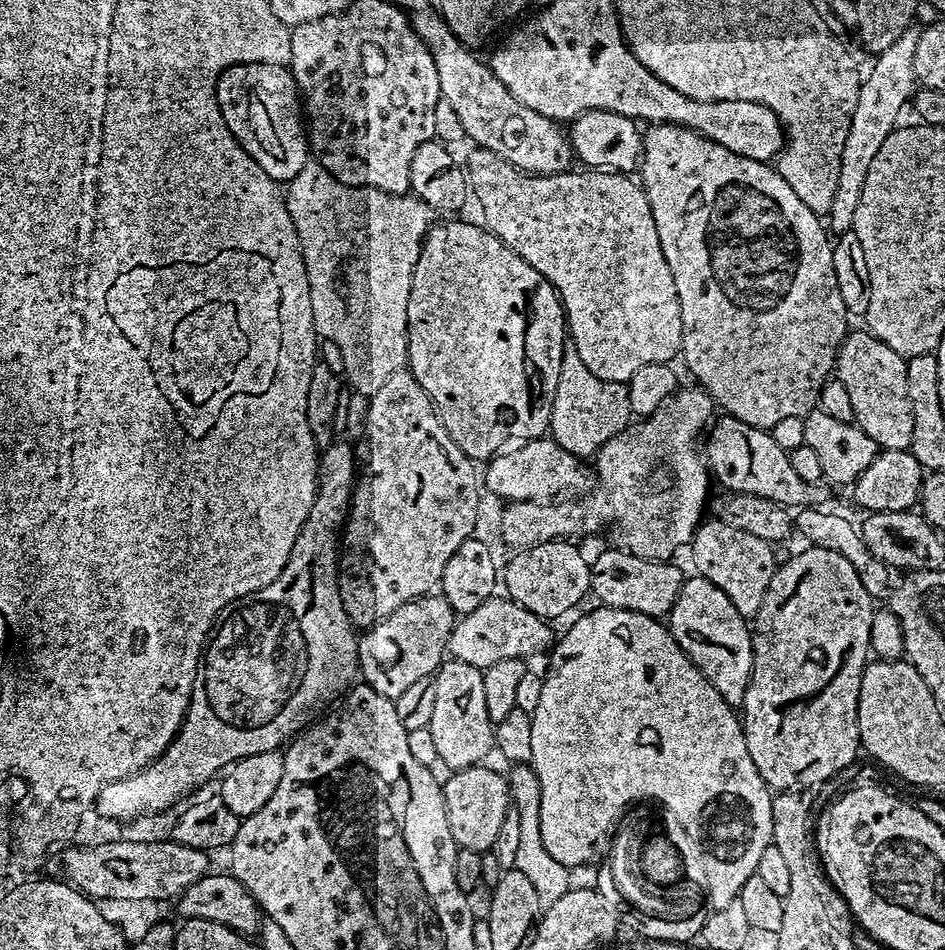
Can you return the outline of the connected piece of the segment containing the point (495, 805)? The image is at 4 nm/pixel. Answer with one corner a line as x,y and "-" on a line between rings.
473,766
457,768
447,781
443,781
446,819
450,822
450,834
454,834
457,849
483,853
492,850
502,820
510,807
510,793
507,779
492,768

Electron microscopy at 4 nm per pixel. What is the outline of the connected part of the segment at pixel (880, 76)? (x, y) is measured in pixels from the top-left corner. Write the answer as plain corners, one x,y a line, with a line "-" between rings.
911,26
896,42
891,43
875,57
872,69
867,69
861,79
858,90
858,106
854,106
854,118
850,118
850,134
846,134
846,146
842,146
842,166
838,170
838,190
834,190
834,202
830,202
830,210
826,224
833,233
852,232
854,210
858,210
858,198
862,198
862,186
866,182
866,174
870,174
870,162
882,150
882,142
890,133
896,131
901,123
900,111
904,103
913,99
918,88
914,74
914,50
918,50
918,38
921,29

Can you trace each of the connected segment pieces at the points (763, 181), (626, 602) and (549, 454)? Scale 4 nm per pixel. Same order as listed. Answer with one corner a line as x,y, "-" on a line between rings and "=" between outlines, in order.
653,124
643,137
644,150
638,180
650,202
650,214
654,214
654,226
658,230
658,242
662,242
662,254
666,254
666,266
670,266
670,274
674,274
674,290
678,290
678,306
682,314
680,352
685,366
700,379
701,386
724,407
727,415
750,426
772,430
779,420
788,420
791,416
803,417
819,401
820,388
833,375
837,351
850,330
850,315
834,272
833,241
828,240
829,229
822,223
821,217
812,212
810,206
794,194
794,190
790,190
786,178
782,178
771,163
734,154
734,150
726,150
726,146
715,144
702,133
682,124
=
608,548
591,561
591,595
597,596
604,606
615,606
641,612
647,616
664,618
669,615
685,575
680,568
668,560
648,560
645,556
635,556
631,550
=
551,438
521,440
513,443
511,446
505,447
487,461
486,467
488,469
485,472
483,469
482,480
486,488
486,483
488,483
489,490
494,495
501,496
504,502
511,502
513,500
539,500
544,502
549,498
556,498
561,494
567,493
564,492
567,488
572,488
579,482
580,464
582,464
581,457
575,456
574,453
568,453

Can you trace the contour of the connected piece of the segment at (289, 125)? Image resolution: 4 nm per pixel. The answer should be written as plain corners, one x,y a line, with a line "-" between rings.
234,62
216,79
216,101
220,117
226,122
230,134
234,134
240,146
270,174
277,182
287,182
310,162
310,149
306,135
306,124
302,119
302,100
298,95
296,82
287,67
279,68
276,62

